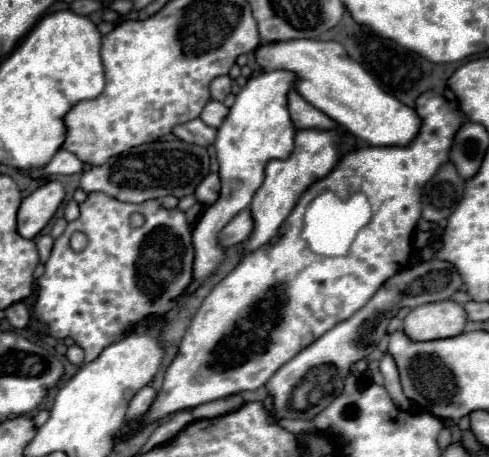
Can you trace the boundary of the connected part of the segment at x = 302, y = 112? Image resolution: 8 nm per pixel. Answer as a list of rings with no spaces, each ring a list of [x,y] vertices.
[[[288,92],[288,110],[290,110],[290,118],[294,122],[296,128],[322,128],[322,130],[330,130],[330,128],[338,128],[338,124],[334,120],[330,120],[324,112],[320,112],[318,108],[310,106],[298,92]]]

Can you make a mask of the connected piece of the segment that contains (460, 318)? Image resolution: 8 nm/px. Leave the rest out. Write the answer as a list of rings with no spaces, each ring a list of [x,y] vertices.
[[[452,300],[424,304],[404,318],[404,332],[412,340],[436,340],[458,336],[468,316],[462,304]]]

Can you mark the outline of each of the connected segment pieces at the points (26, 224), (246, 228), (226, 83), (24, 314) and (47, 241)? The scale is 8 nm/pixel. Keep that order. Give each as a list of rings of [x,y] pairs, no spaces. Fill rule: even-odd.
[[[48,180],[26,196],[18,208],[18,234],[34,238],[54,216],[64,200],[64,186],[58,180]]]
[[[246,208],[246,210],[242,210],[240,214],[236,214],[236,216],[224,226],[224,230],[220,232],[218,240],[220,240],[220,246],[228,248],[228,246],[234,246],[234,244],[240,244],[240,242],[248,240],[252,232],[254,232],[254,220],[252,220],[250,208]]]
[[[218,76],[218,78],[214,78],[214,80],[212,80],[212,84],[210,84],[212,100],[222,102],[222,100],[230,94],[230,84],[232,84],[230,76]]]
[[[23,301],[16,302],[5,310],[6,320],[12,328],[24,329],[29,325],[29,309]]]
[[[38,236],[36,238],[36,246],[38,246],[38,254],[40,254],[40,262],[44,264],[52,252],[52,244],[54,244],[54,238],[52,236]]]

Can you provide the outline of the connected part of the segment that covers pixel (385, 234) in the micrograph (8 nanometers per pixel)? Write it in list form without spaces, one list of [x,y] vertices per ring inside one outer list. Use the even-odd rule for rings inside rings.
[[[434,90],[420,94],[416,98],[414,110],[418,118],[422,120],[422,126],[420,126],[418,136],[410,144],[352,148],[348,154],[340,158],[338,166],[326,178],[314,182],[302,194],[292,214],[280,226],[278,234],[268,244],[260,246],[258,250],[248,252],[240,260],[240,264],[212,288],[212,292],[206,296],[206,300],[198,308],[190,328],[186,330],[176,358],[166,370],[162,390],[158,392],[148,412],[138,420],[140,426],[148,426],[168,414],[174,414],[186,408],[196,408],[204,402],[212,402],[236,392],[256,390],[264,386],[274,376],[274,372],[282,368],[288,360],[292,360],[300,350],[310,346],[316,338],[320,338],[324,332],[334,328],[338,322],[348,320],[354,312],[358,312],[374,296],[374,292],[402,268],[402,264],[398,262],[408,262],[408,258],[412,256],[410,240],[422,212],[422,202],[420,202],[422,188],[440,170],[440,166],[450,160],[450,148],[452,148],[454,136],[460,130],[460,126],[468,122],[466,116],[458,110],[456,100],[446,100],[442,94],[436,94]],[[330,188],[342,196],[352,190],[360,190],[366,194],[372,206],[370,224],[358,232],[356,240],[350,246],[350,252],[338,258],[312,254],[306,242],[300,238],[302,216],[304,216],[306,206],[310,204],[314,196]]]

